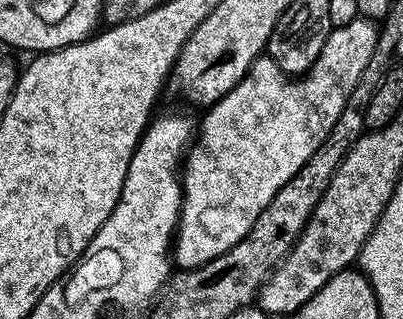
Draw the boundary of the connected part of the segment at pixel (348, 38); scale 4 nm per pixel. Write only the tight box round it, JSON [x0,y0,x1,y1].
[172,16,378,268]

